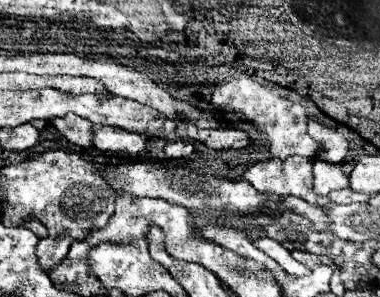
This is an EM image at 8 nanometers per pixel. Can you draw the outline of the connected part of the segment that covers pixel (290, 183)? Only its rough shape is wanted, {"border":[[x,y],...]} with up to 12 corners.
{"border":[[270,157],[242,175],[278,197],[300,197],[316,207],[330,199],[312,189],[312,159]]}

